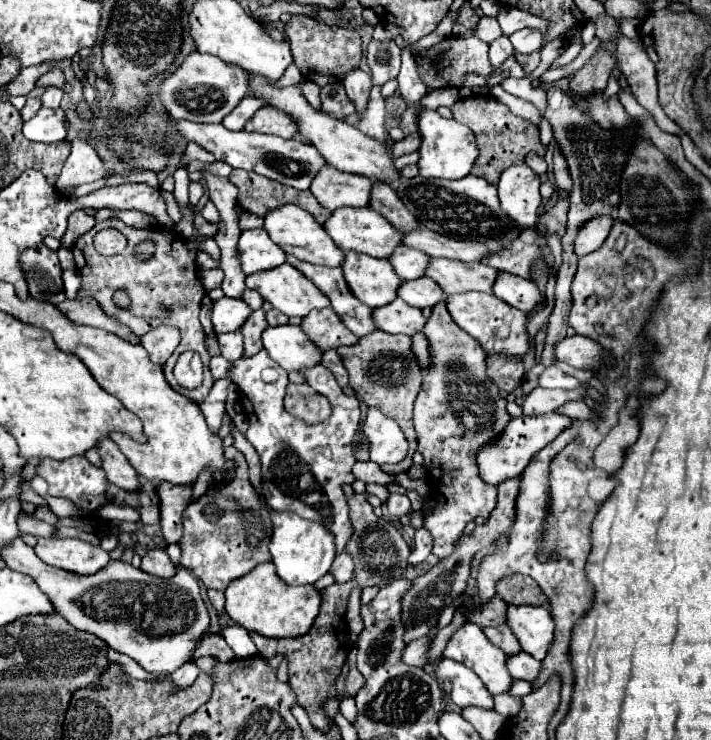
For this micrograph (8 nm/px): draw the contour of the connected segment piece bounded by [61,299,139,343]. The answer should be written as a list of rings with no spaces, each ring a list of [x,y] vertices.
[[[73,299],[73,301],[67,301],[67,305],[63,305],[61,311],[73,323],[99,327],[99,329],[105,329],[105,331],[115,333],[119,337],[127,337],[127,341],[131,341],[131,343],[139,343],[139,337],[133,335],[127,325],[121,325],[119,321],[107,317],[93,299],[81,299],[81,301]]]

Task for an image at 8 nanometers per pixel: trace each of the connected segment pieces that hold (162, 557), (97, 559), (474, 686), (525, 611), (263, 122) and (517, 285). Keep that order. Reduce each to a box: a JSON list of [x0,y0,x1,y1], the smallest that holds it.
[[141,549,177,579],[35,539,111,575],[435,659,493,709],[507,605,555,661],[245,107,299,139],[493,273,545,315]]

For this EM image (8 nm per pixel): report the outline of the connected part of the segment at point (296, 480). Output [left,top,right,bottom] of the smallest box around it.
[209,349,361,553]

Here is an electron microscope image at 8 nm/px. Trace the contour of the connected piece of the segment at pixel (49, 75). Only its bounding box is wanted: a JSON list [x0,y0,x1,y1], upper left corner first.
[37,69,65,87]

